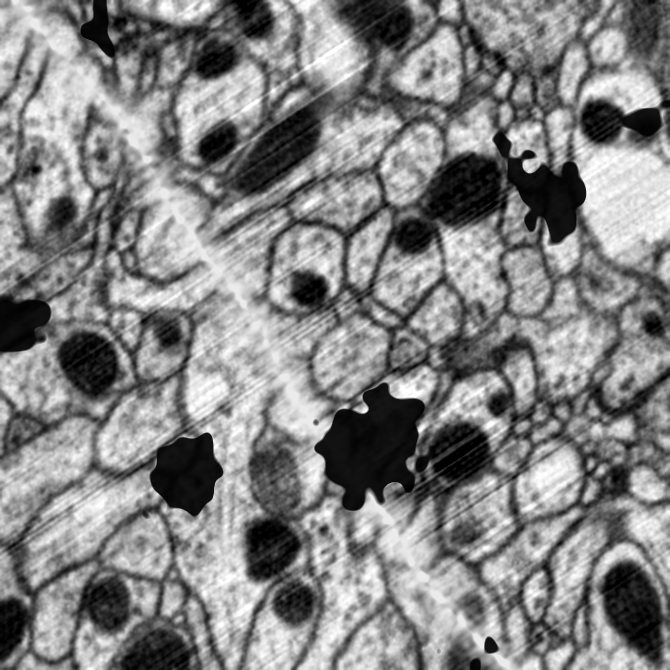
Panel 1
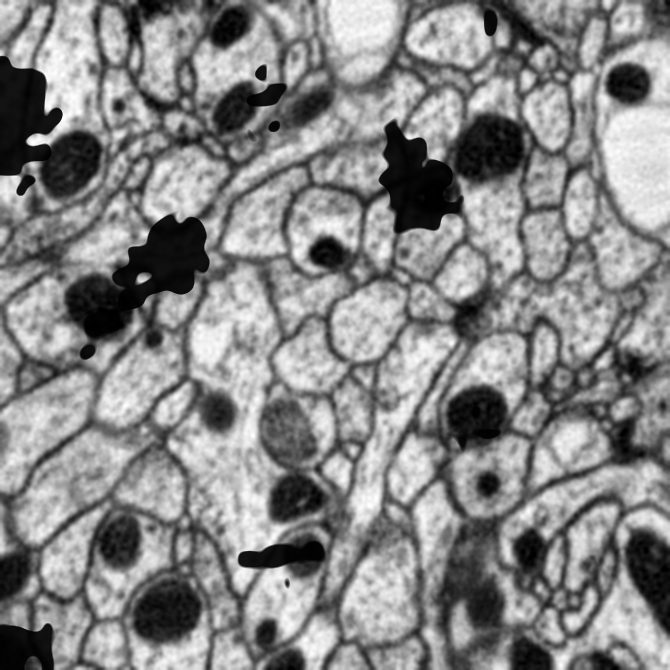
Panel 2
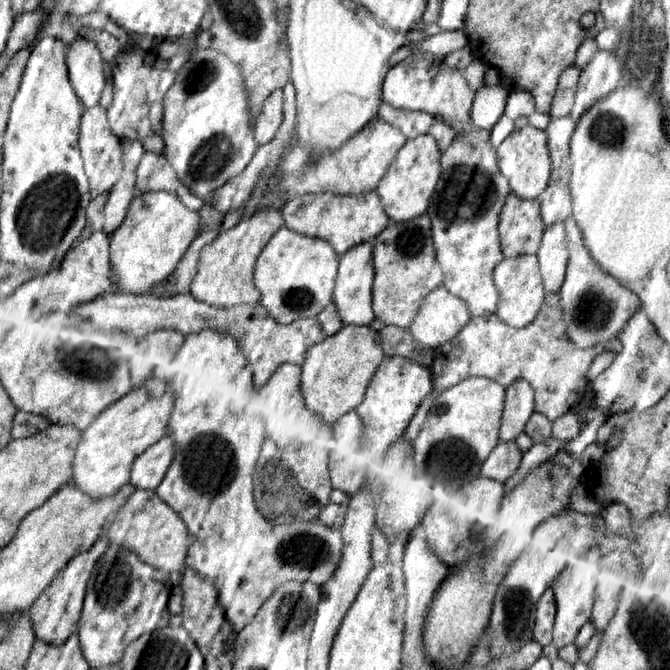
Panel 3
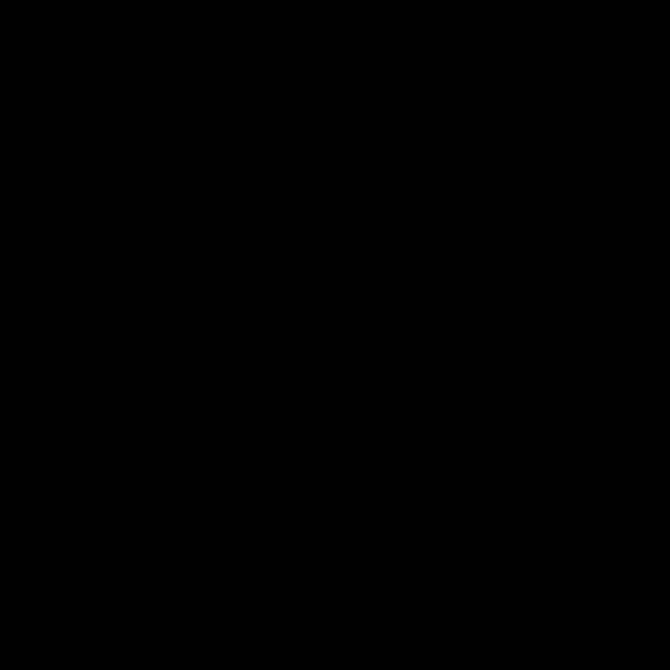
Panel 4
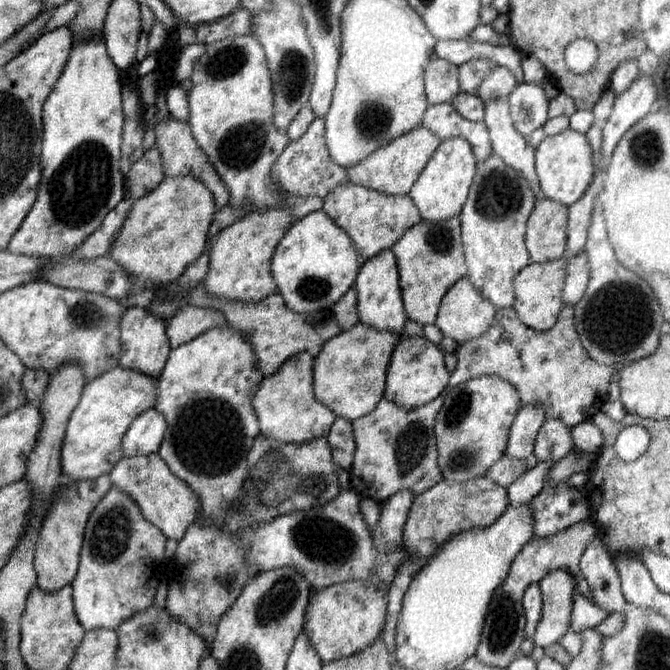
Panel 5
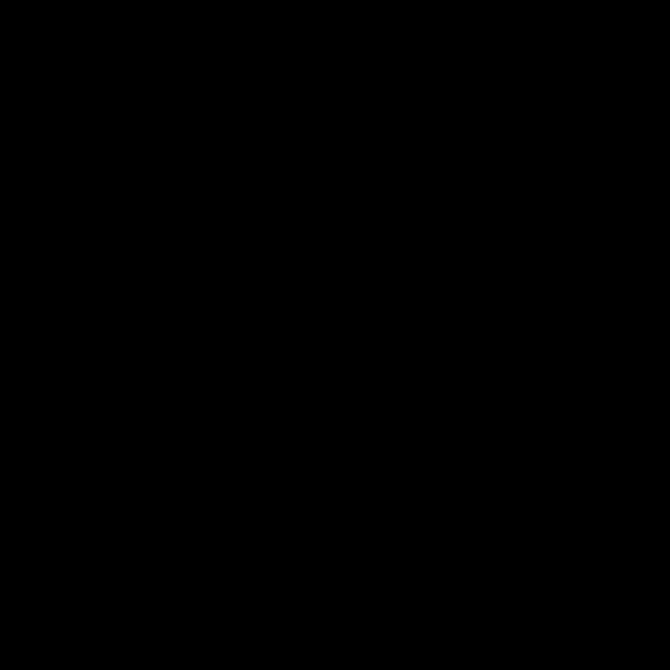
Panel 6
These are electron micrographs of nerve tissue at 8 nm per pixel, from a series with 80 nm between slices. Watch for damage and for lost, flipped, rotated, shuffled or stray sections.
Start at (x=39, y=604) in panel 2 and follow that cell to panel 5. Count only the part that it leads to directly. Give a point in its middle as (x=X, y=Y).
(x=51, y=635)

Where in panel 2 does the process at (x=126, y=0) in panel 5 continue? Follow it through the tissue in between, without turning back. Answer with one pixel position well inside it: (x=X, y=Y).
(x=115, y=28)

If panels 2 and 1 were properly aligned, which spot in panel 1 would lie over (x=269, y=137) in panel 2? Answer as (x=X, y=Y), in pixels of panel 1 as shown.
(x=246, y=178)

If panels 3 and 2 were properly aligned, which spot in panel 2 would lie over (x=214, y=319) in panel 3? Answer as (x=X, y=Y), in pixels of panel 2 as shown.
(x=237, y=274)

